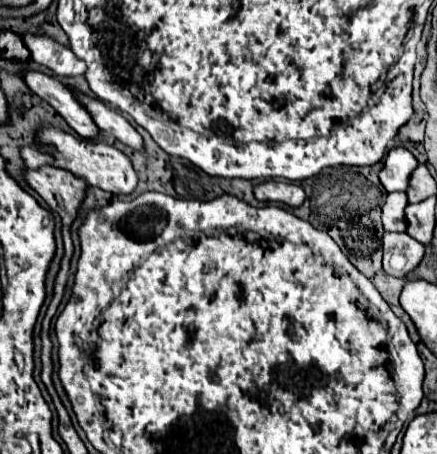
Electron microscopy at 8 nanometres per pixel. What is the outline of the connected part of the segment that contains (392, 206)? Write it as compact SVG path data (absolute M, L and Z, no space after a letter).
M389 193L381 211L381 221L385 231L405 231L405 207L407 195L405 193Z

